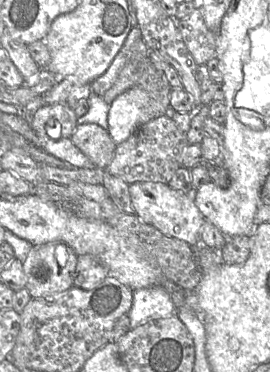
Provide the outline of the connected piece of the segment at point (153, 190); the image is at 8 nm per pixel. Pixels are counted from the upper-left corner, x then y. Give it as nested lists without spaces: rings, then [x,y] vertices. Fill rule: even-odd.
[[[136,182],[129,184],[134,214],[142,221],[155,227],[163,234],[177,238],[190,246],[197,245],[201,228],[206,219],[194,203],[192,197],[174,190],[163,182]]]

